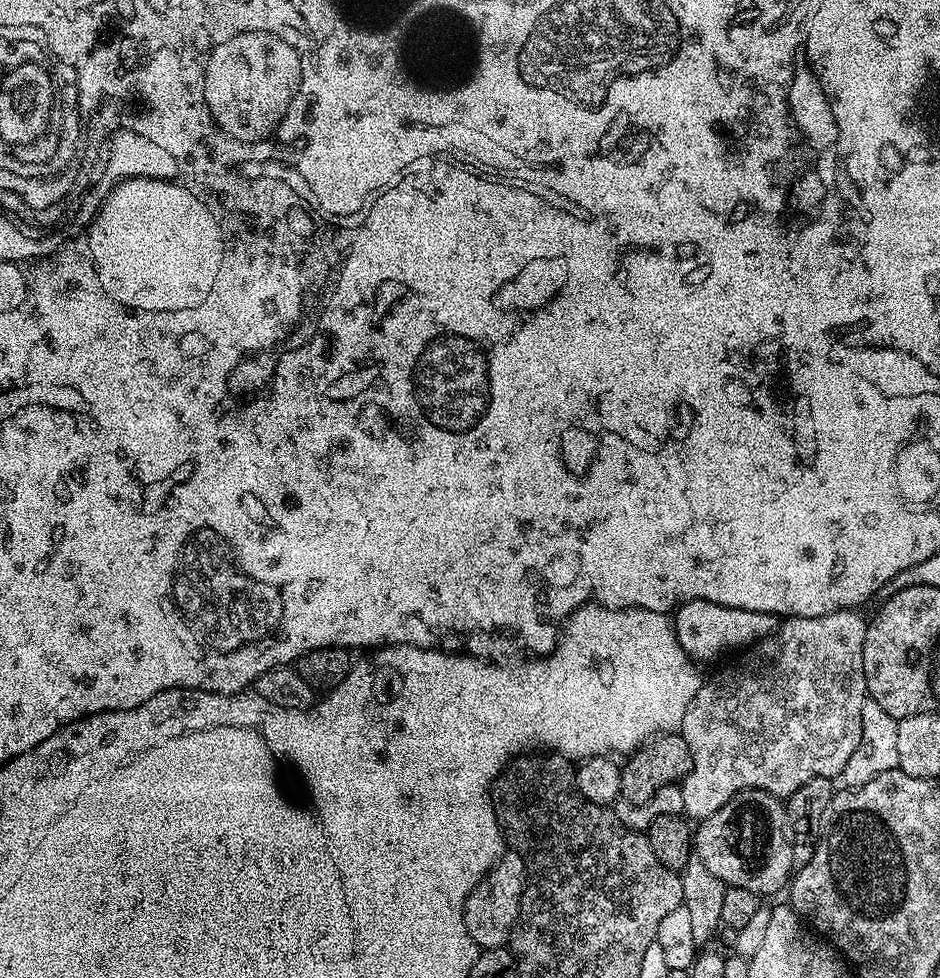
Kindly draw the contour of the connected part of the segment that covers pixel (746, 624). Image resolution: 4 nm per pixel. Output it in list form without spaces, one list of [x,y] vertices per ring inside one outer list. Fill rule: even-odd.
[[[691,600],[675,609],[674,623],[676,637],[684,655],[692,657],[693,661],[700,662],[700,660],[712,660],[715,656],[722,655],[723,652],[735,653],[761,640],[763,636],[769,636],[771,632],[775,632],[778,620],[769,612],[738,610],[705,600]]]

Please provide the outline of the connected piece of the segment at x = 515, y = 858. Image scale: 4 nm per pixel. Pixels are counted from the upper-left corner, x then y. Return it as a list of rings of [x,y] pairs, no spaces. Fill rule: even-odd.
[[[508,850],[500,857],[500,861],[480,879],[478,886],[474,886],[474,890],[469,892],[466,902],[462,905],[462,919],[466,922],[468,936],[474,938],[477,949],[503,948],[509,943],[512,927],[516,924],[516,919],[520,913],[520,903],[522,902],[524,883],[527,877],[528,871],[522,857],[516,852]]]

